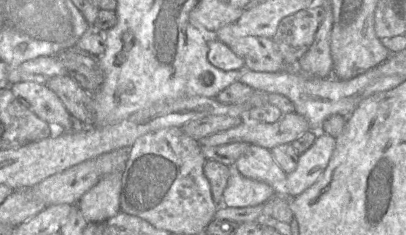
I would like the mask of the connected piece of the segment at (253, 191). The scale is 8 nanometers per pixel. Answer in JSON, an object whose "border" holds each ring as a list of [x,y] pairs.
{"border":[[[233,170],[223,192],[221,205],[227,207],[250,207],[264,204],[275,195],[267,183],[242,176]]]}

